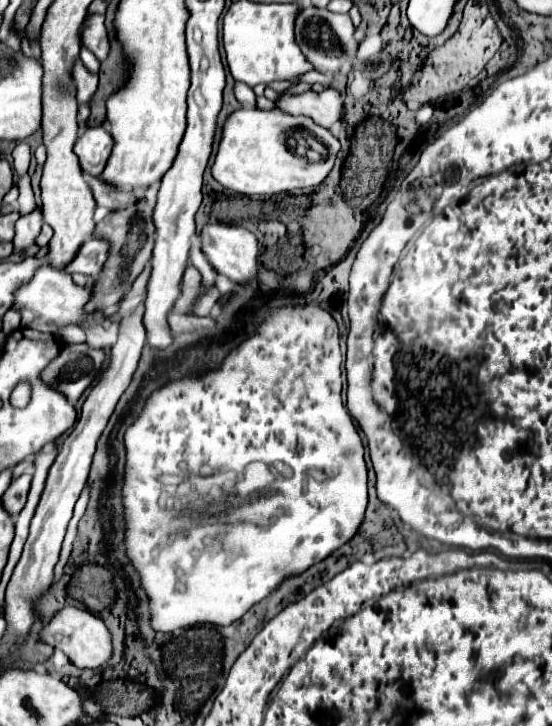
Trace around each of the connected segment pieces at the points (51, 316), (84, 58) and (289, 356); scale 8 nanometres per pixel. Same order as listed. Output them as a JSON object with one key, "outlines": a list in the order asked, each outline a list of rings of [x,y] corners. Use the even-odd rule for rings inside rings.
{"outlines":[[[[44,263],[44,267],[32,277],[32,281],[24,285],[20,291],[16,291],[16,305],[12,305],[12,309],[18,309],[22,313],[22,327],[48,331],[54,335],[58,329],[66,325],[78,325],[78,327],[94,325],[94,321],[102,317],[102,311],[86,311],[86,305],[92,299],[94,281],[96,277],[86,285],[76,285],[68,273],[56,271]]],[[[82,44],[79,57],[88,70],[94,71],[94,73],[96,73],[96,71],[99,71],[100,68],[99,60],[94,56],[94,54],[89,49],[87,49]]],[[[306,305],[306,307],[284,307],[284,309],[276,309],[276,311],[274,311],[274,313],[272,313],[272,317],[270,317],[270,319],[266,319],[266,321],[264,321],[264,325],[262,325],[262,327],[260,327],[260,329],[258,329],[258,331],[256,331],[256,335],[254,335],[254,337],[250,337],[250,339],[246,339],[246,341],[244,341],[244,343],[242,343],[242,345],[240,345],[240,347],[238,347],[238,349],[234,349],[234,351],[232,351],[232,353],[230,353],[230,355],[228,355],[228,357],[226,357],[226,359],[224,359],[224,363],[222,363],[222,367],[220,367],[220,369],[216,369],[216,371],[212,371],[212,373],[206,373],[206,375],[202,375],[202,377],[196,377],[196,379],[182,379],[182,381],[174,381],[174,383],[170,383],[170,385],[166,385],[166,387],[164,387],[164,389],[160,389],[160,391],[156,391],[156,393],[152,393],[152,395],[150,395],[150,399],[148,399],[148,401],[146,401],[146,407],[144,407],[144,409],[142,409],[142,413],[140,413],[140,417],[138,417],[138,419],[136,419],[136,421],[134,421],[134,423],[132,423],[132,425],[130,425],[130,427],[128,427],[128,429],[126,429],[126,435],[124,435],[124,443],[126,443],[126,451],[128,451],[128,461],[126,461],[126,475],[124,475],[124,487],[122,487],[122,495],[124,495],[124,511],[126,511],[126,519],[128,519],[128,525],[126,525],[126,555],[128,555],[128,559],[130,559],[130,561],[132,561],[132,563],[134,563],[134,567],[136,567],[136,569],[138,569],[138,571],[140,571],[140,579],[142,579],[142,587],[144,587],[144,589],[146,589],[146,593],[148,593],[148,597],[150,597],[150,609],[152,609],[152,627],[154,627],[154,629],[156,629],[156,631],[164,631],[164,633],[170,633],[170,631],[174,631],[174,629],[178,629],[178,627],[194,627],[194,625],[202,625],[202,623],[212,623],[212,625],[230,625],[230,623],[234,623],[234,621],[238,621],[238,619],[240,619],[240,617],[242,617],[242,615],[244,615],[244,613],[246,613],[246,611],[248,611],[248,609],[250,609],[250,607],[252,607],[252,605],[254,605],[254,603],[258,603],[258,601],[262,601],[262,599],[264,599],[264,597],[266,597],[266,595],[268,595],[268,593],[270,593],[270,591],[274,591],[274,589],[276,589],[276,585],[278,585],[278,583],[280,583],[280,581],[282,581],[282,579],[284,579],[284,577],[288,577],[288,575],[296,575],[296,573],[302,573],[302,571],[306,571],[306,569],[308,569],[308,567],[312,567],[312,565],[314,565],[314,563],[318,563],[318,561],[322,561],[322,559],[324,559],[324,557],[328,557],[328,555],[330,555],[330,553],[332,553],[332,551],[336,551],[336,549],[338,549],[338,547],[340,547],[340,545],[342,545],[342,543],[346,543],[346,541],[348,541],[348,539],[350,539],[350,537],[352,537],[352,535],[354,535],[354,533],[356,533],[356,529],[358,529],[358,527],[360,527],[360,523],[362,523],[362,515],[364,515],[364,511],[366,511],[366,505],[368,505],[368,491],[366,491],[366,463],[364,463],[364,445],[362,445],[362,437],[360,437],[360,433],[358,433],[358,427],[356,427],[356,423],[354,423],[354,419],[352,419],[352,417],[350,417],[350,413],[348,413],[348,411],[346,411],[346,405],[344,405],[344,403],[342,403],[342,385],[344,385],[344,381],[342,381],[342,375],[344,375],[344,359],[342,359],[342,355],[340,355],[340,339],[338,339],[338,325],[336,325],[336,321],[334,321],[334,319],[332,319],[332,315],[328,315],[328,313],[326,313],[326,311],[324,311],[324,309],[318,309],[318,307],[312,307],[312,305]],[[252,461],[264,461],[264,463],[266,463],[266,465],[268,465],[268,467],[270,467],[270,473],[274,473],[274,477],[276,477],[276,483],[274,483],[274,489],[271,489],[271,490],[270,490],[270,491],[272,491],[272,494],[271,494],[271,493],[270,493],[270,491],[268,491],[268,495],[264,495],[264,496],[262,496],[262,497],[256,497],[256,498],[253,498],[253,499],[249,499],[249,500],[247,500],[247,501],[245,501],[245,502],[244,502],[244,503],[242,503],[242,504],[239,504],[239,505],[237,505],[237,495],[232,495],[232,494],[231,494],[231,495],[230,495],[230,493],[235,493],[235,494],[237,494],[237,491],[238,491],[238,487],[236,487],[236,485],[238,485],[238,481],[240,481],[240,477],[242,477],[242,473],[244,473],[244,469],[246,469],[246,467],[248,467],[248,465],[250,465],[250,463],[252,463]],[[235,505],[237,505],[237,506],[238,506],[238,507],[236,507],[236,508],[233,508],[233,510],[232,510],[232,511],[230,511],[230,510],[229,510],[229,509],[226,509],[226,510],[225,510],[225,511],[223,511],[223,512],[222,512],[222,513],[220,513],[220,514],[217,514],[217,515],[206,515],[206,513],[205,513],[205,514],[200,514],[200,513],[192,513],[192,511],[176,511],[176,510],[183,510],[183,509],[184,509],[184,508],[189,508],[189,509],[190,509],[190,508],[191,508],[191,510],[193,510],[193,509],[194,509],[194,508],[195,508],[195,507],[235,507]]]]}

